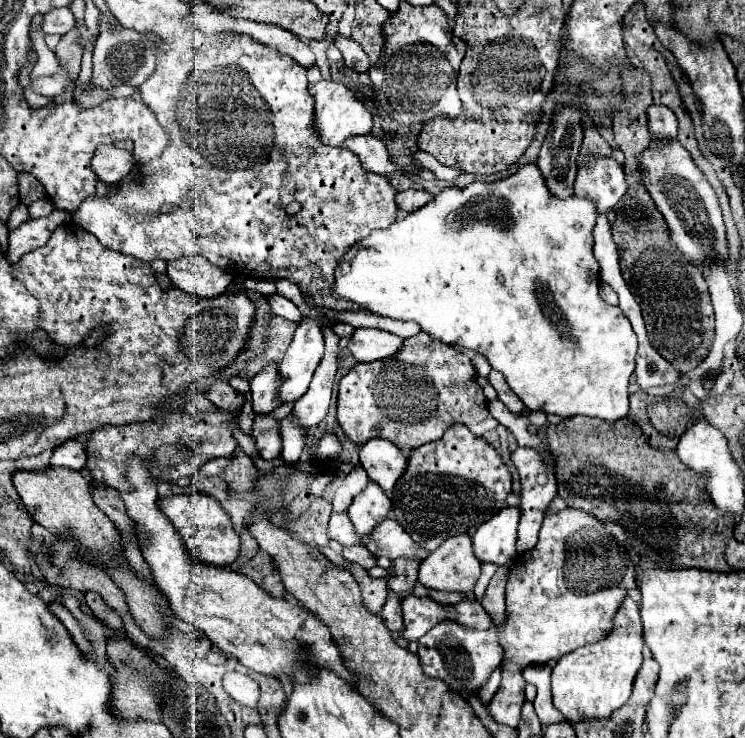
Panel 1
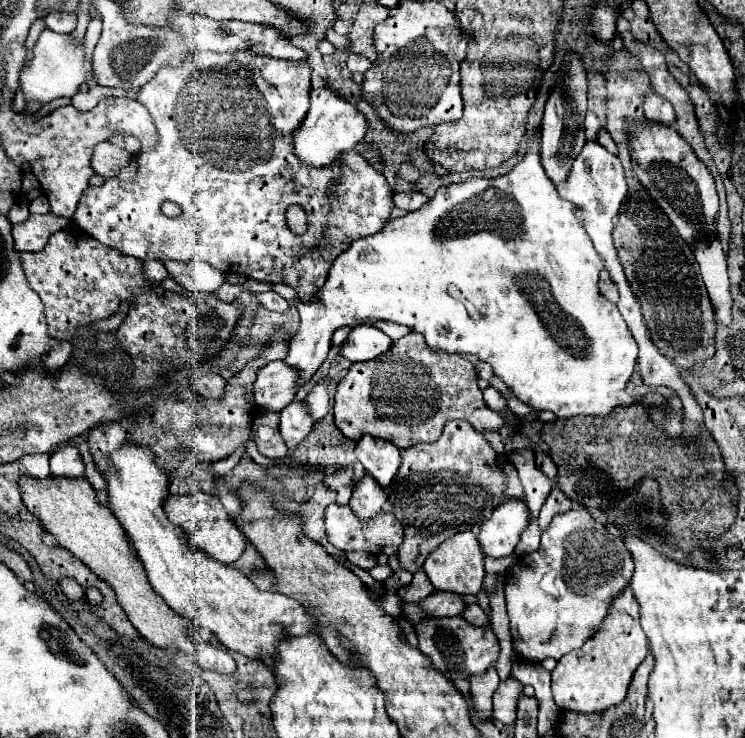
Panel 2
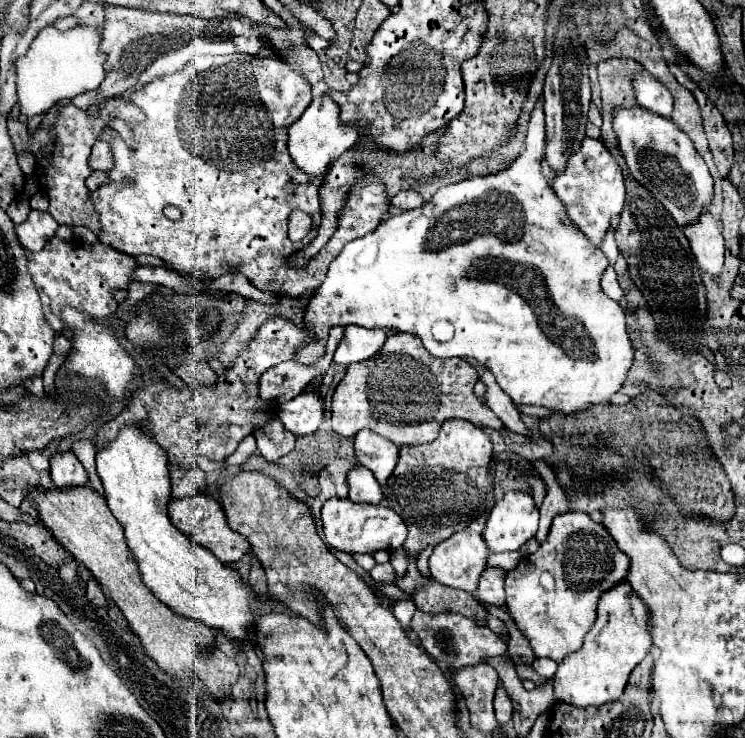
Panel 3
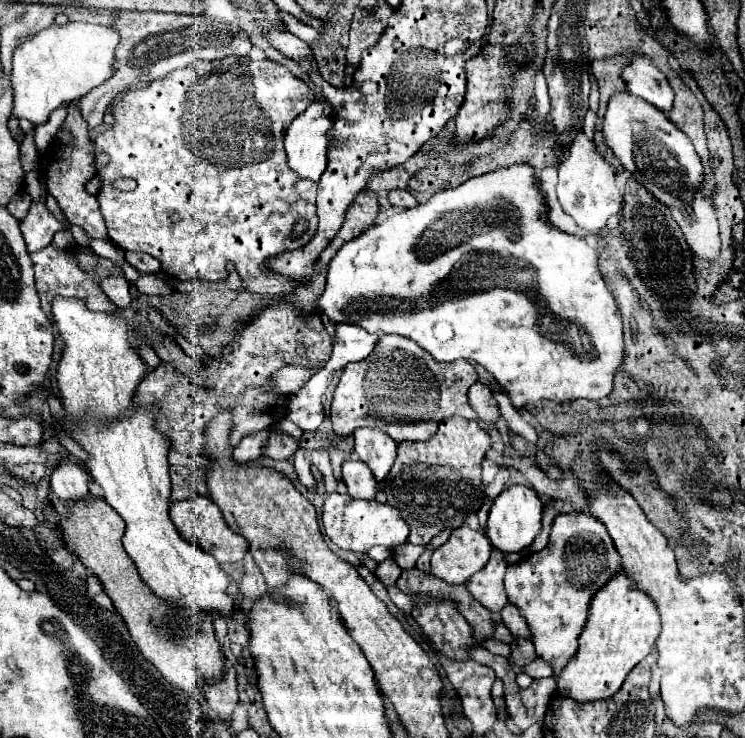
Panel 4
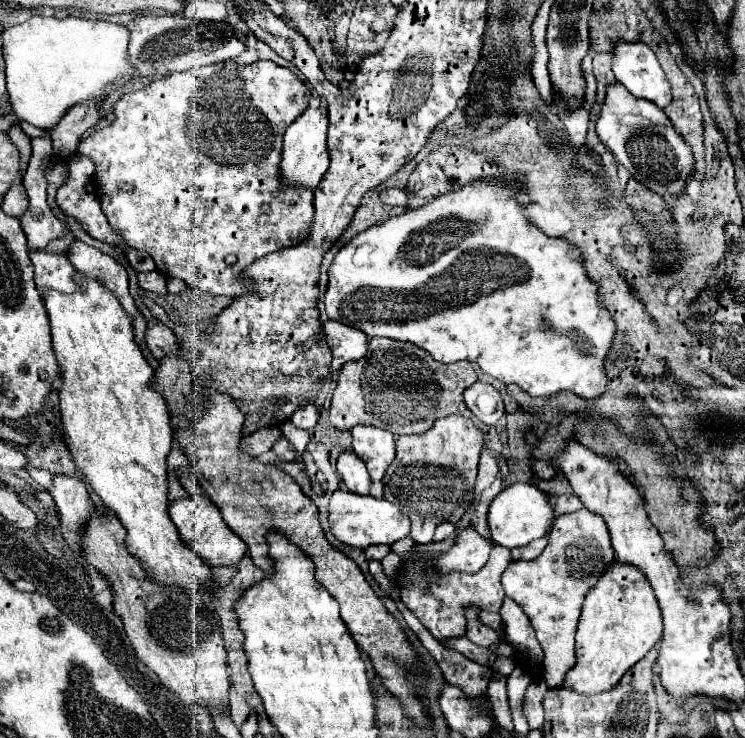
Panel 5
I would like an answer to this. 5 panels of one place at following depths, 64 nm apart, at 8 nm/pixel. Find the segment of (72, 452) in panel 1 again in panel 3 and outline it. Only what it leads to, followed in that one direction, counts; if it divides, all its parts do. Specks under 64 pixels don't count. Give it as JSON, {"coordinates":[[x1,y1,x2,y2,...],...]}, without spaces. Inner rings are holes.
{"coordinates":[[72,452,54,454,54,458,50,460,50,476,52,476,54,488,58,490,80,488,88,484,88,474]]}

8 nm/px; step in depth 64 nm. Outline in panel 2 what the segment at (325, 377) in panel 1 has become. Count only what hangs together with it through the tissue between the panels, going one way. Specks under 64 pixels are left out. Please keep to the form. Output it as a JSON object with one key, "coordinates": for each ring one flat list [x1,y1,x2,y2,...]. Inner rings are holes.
{"coordinates":[[322,380,306,398,306,404,308,404,308,412,312,414,312,417,319,421,325,417,330,410,330,396,328,392,328,382]]}

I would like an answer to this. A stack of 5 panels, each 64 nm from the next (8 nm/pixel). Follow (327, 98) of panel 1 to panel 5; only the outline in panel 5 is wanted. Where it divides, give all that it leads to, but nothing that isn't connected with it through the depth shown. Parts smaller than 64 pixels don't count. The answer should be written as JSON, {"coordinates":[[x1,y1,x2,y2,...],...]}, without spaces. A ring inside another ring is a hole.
{"coordinates":[[326,104,320,106,308,106,308,110,298,116,284,134,284,148,280,158,280,182,288,188,316,188,320,184,324,172,330,164,330,152,328,152,328,116,326,116]]}

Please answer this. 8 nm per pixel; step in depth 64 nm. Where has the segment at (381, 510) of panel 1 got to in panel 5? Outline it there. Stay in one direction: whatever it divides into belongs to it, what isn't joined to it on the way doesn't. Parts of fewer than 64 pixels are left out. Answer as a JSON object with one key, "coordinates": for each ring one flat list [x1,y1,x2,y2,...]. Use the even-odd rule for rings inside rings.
{"coordinates":[[342,452,338,456,336,468,338,468,338,474,340,474,342,482,346,484,346,488,350,492,368,494,368,488,370,488,368,470,364,468,364,464,358,460,358,456,354,452]]}

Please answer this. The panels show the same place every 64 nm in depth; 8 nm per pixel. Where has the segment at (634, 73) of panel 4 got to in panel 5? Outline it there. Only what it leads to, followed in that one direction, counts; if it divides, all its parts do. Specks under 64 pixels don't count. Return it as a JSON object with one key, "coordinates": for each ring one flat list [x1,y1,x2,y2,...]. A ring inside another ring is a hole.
{"coordinates":[[616,40,612,54,612,70,630,94,654,102,658,108,670,104,670,84,656,60,656,54,646,44]]}

